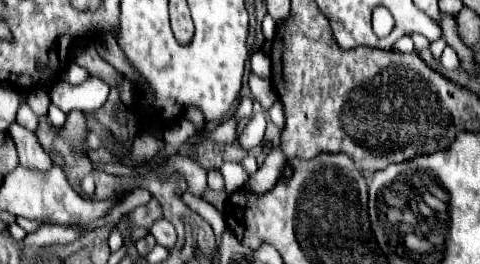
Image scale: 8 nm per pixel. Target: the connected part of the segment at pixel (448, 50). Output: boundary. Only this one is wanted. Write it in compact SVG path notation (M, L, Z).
M445 46L443 54L441 54L441 64L447 68L447 70L455 70L459 66L459 58L457 58L457 52L451 48L451 46Z

